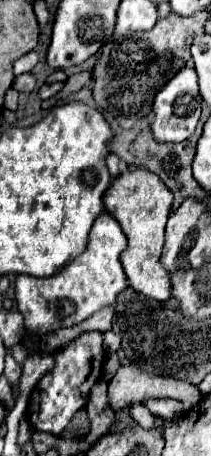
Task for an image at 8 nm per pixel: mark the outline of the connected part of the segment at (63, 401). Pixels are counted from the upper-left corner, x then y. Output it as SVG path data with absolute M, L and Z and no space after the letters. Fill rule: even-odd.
M91 331L91 333L81 333L73 341L69 341L63 349L53 353L55 365L51 371L47 371L39 383L35 385L29 407L27 407L27 417L29 423L39 429L47 431L59 437L63 429L69 425L71 417L87 405L87 397L91 387L101 379L103 373L103 361L105 361L105 349L103 349L103 333Z

